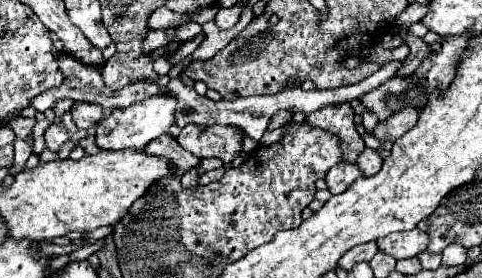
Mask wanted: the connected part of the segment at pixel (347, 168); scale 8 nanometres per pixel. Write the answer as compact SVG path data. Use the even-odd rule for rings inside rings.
M338 163L326 173L324 181L328 185L328 191L332 195L338 195L338 193L346 191L350 187L350 183L356 181L358 177L362 177L362 173L354 163Z

